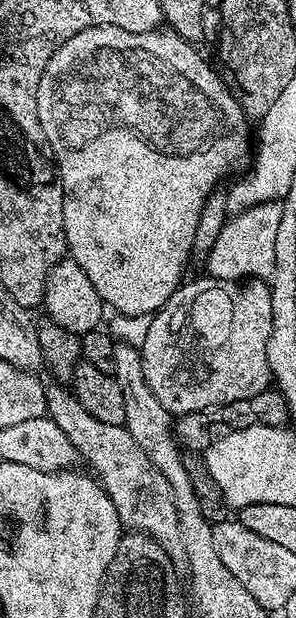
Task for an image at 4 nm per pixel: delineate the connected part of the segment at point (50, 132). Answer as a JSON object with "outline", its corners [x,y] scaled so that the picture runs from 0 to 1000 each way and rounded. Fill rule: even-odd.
{"outline":[[[311,40],[267,50],[213,76],[199,76],[172,89],[145,121],[132,128],[125,149],[125,178],[132,199],[145,206],[145,218],[179,249],[189,278],[199,282],[206,307],[213,309],[213,374],[220,375],[220,400],[230,414],[267,432],[280,432],[294,451],[334,471],[345,489],[368,494],[385,508],[476,511],[486,506],[520,508],[547,500],[578,484],[578,477],[615,460],[628,447],[625,427],[645,422],[659,367],[672,367],[672,348],[686,341],[696,322],[720,307],[750,298],[747,291],[784,277],[797,267],[824,269],[848,254],[848,196],[814,176],[797,155],[767,136],[764,126],[733,118],[679,94],[669,74],[645,66],[625,66],[605,55],[568,44],[534,44],[493,53],[416,50],[416,44],[372,40]]]}

